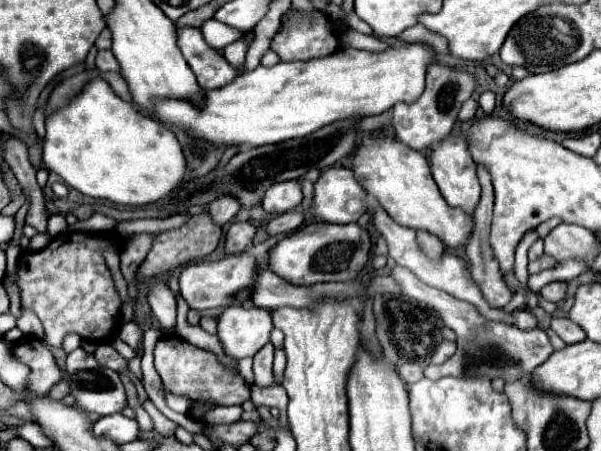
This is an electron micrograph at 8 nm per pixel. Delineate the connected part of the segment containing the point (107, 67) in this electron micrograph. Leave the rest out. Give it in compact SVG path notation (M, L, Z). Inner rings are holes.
M104 49L104 51L98 51L96 55L96 67L100 71L114 71L114 73L120 73L120 65L116 61L116 57L112 55L110 49Z

